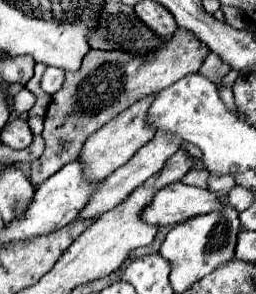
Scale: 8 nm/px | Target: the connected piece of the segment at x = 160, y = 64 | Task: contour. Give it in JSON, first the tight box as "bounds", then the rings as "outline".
{"bounds":[31,27,209,187],"outline":[[[179,27],[169,39],[171,43],[163,41],[163,47],[159,47],[151,59],[139,59],[139,55],[127,55],[127,51],[91,49],[89,55],[83,57],[79,71],[65,73],[63,87],[51,97],[51,105],[45,115],[45,151],[31,163],[31,183],[35,187],[67,163],[75,161],[87,137],[123,109],[155,91],[167,89],[187,73],[199,71],[201,63],[209,55],[209,47],[183,27]]]}

